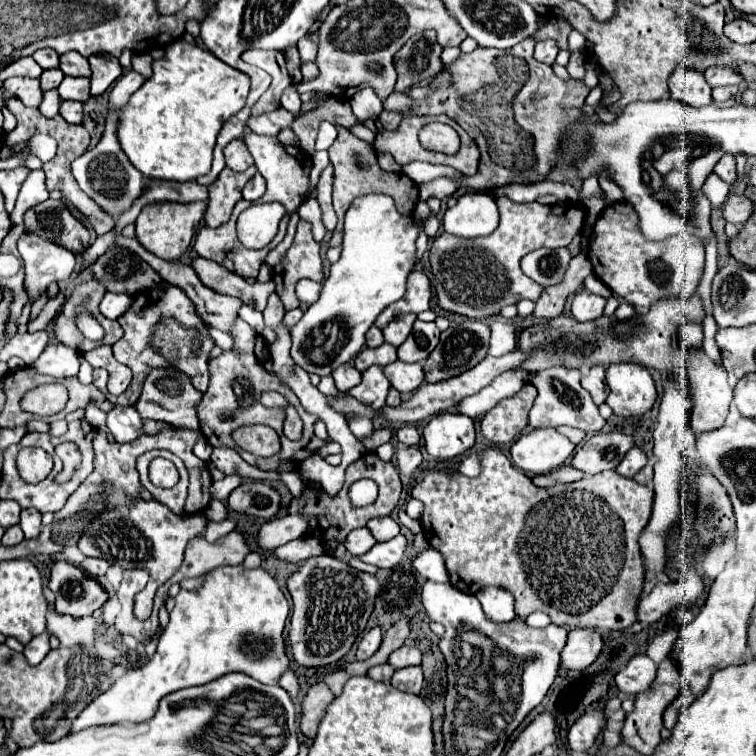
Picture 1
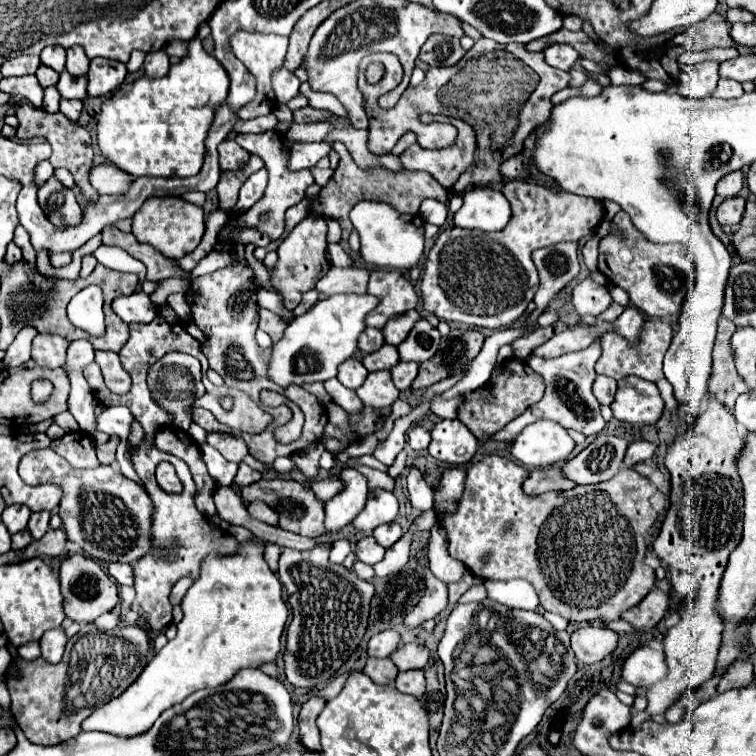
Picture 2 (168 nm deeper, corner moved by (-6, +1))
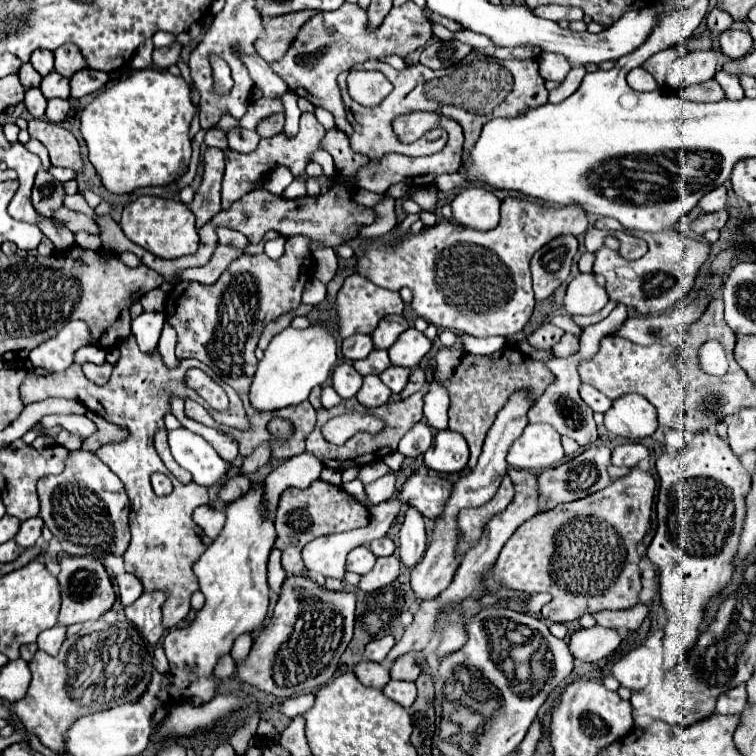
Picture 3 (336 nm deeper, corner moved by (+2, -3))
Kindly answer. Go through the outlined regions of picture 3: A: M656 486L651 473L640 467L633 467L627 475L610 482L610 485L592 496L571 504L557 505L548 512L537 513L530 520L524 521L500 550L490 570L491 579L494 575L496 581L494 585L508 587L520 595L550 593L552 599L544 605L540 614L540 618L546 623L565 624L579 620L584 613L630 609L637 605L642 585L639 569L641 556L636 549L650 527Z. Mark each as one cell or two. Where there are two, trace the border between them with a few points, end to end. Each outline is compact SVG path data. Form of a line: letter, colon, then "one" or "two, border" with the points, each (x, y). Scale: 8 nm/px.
A: one

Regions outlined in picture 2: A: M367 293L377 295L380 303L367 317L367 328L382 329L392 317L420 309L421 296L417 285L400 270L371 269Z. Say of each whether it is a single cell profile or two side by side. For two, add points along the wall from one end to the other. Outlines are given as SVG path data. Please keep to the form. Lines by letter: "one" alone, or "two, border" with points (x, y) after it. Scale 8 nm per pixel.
A: one

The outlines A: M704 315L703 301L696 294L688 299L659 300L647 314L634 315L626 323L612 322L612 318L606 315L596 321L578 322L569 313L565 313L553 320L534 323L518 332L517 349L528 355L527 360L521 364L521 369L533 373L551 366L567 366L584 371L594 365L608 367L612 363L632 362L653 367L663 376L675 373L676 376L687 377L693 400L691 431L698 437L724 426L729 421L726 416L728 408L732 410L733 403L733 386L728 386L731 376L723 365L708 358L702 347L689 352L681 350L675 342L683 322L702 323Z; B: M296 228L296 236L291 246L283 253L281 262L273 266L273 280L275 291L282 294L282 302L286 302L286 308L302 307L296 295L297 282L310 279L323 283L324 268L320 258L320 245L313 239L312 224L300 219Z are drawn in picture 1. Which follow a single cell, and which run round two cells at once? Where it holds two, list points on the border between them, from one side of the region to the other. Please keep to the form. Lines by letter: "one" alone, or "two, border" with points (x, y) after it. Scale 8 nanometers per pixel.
A: one
B: one

